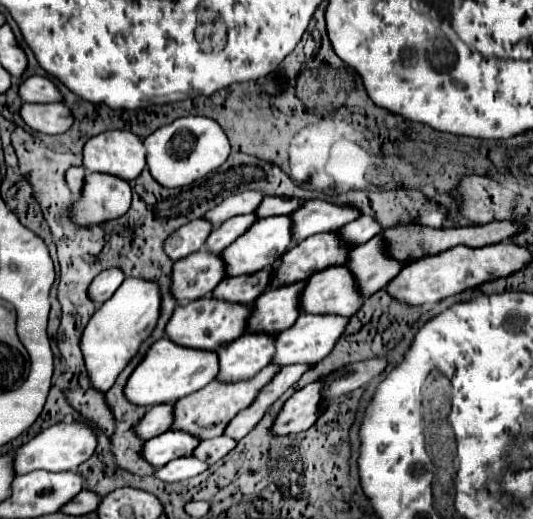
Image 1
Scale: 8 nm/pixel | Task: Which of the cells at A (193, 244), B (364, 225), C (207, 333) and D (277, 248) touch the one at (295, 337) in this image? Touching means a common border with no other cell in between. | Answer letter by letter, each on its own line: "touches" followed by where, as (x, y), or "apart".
A: apart
B: apart
C: apart
D: apart

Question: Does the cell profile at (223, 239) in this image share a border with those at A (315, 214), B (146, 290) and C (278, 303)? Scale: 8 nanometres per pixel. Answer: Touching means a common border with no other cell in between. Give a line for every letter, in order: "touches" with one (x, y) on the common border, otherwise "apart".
A: apart
B: apart
C: apart

